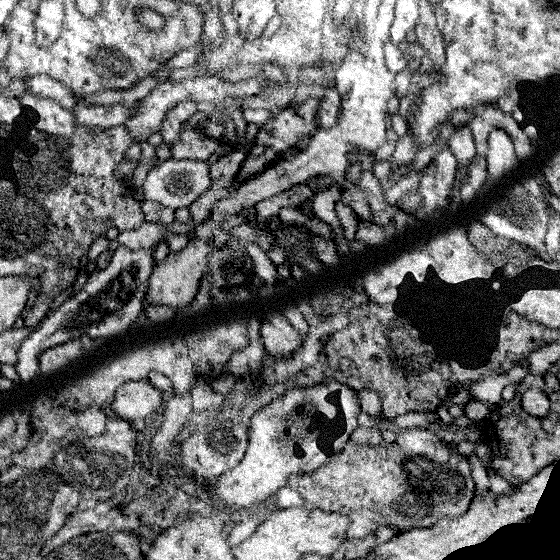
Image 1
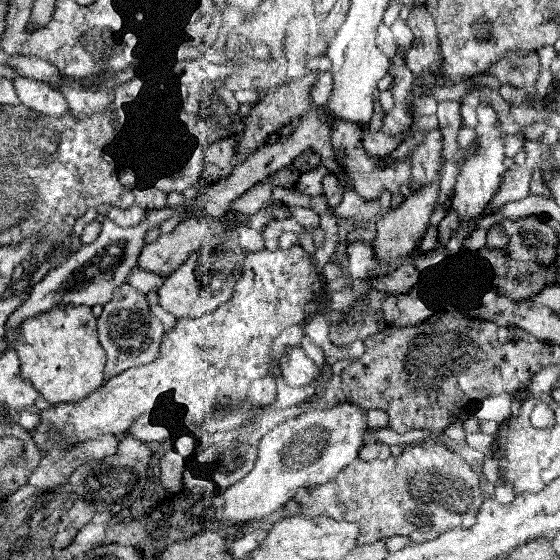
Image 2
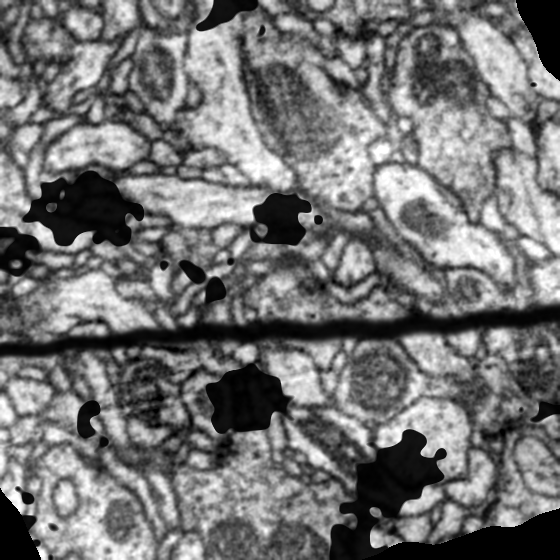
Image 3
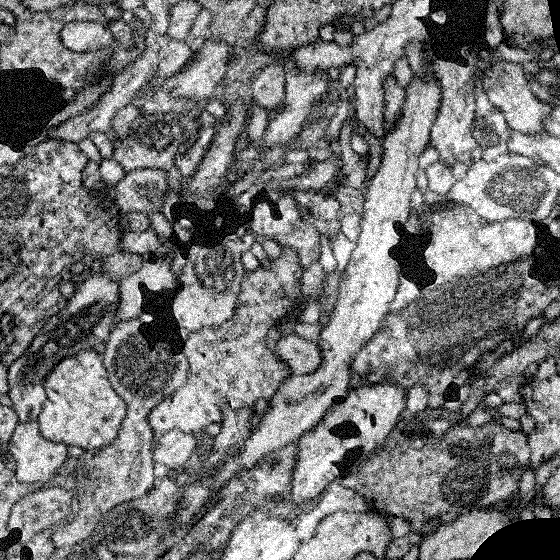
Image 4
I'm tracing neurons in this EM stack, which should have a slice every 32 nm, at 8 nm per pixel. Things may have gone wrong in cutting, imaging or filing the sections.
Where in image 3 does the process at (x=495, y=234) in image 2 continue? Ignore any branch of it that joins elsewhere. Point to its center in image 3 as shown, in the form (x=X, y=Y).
(x=224, y=120)

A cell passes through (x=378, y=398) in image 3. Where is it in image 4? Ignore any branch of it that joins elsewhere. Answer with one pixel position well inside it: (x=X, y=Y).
(x=144, y=365)

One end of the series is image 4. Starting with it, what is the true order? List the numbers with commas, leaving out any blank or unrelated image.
4, 3, 1, 2

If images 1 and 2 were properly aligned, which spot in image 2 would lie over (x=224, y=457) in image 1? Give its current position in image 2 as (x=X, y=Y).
(x=232, y=472)

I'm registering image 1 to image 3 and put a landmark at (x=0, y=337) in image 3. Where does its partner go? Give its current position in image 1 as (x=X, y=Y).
(x=350, y=18)

